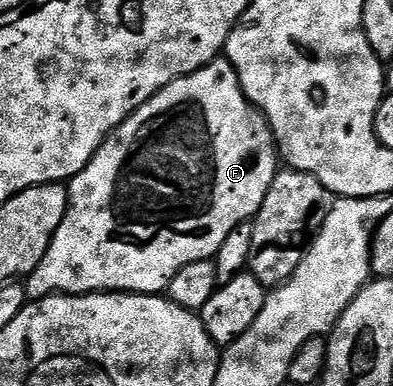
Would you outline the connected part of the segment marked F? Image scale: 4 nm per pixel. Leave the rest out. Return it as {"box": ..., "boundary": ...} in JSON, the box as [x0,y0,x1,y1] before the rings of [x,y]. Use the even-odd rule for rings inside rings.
{"box":[26,56,278,299],"boundary":[[[221,56],[208,66],[203,66],[201,70],[196,70],[192,74],[182,76],[178,80],[174,80],[166,88],[162,88],[150,100],[146,100],[146,104],[142,104],[137,110],[130,115],[121,126],[112,131],[107,138],[104,139],[102,145],[98,148],[98,152],[88,161],[88,167],[82,172],[78,172],[67,183],[68,188],[68,211],[62,220],[62,224],[58,224],[58,232],[54,232],[54,240],[50,240],[50,248],[46,248],[46,256],[42,256],[42,264],[38,264],[38,268],[34,268],[32,274],[26,278],[26,294],[29,299],[48,298],[51,294],[158,294],[163,295],[168,289],[170,280],[174,280],[174,276],[178,276],[178,272],[182,272],[182,268],[186,268],[186,264],[198,264],[198,260],[206,260],[207,258],[215,259],[218,248],[222,248],[222,244],[226,244],[226,236],[230,236],[230,232],[234,232],[234,228],[238,228],[243,224],[256,217],[256,213],[262,208],[262,200],[266,200],[266,192],[270,192],[270,184],[274,180],[274,176],[278,173],[278,151],[276,148],[276,140],[272,136],[272,129],[268,126],[263,114],[249,102],[248,97],[244,95],[244,89],[240,87],[240,81],[234,69],[228,62],[227,57]]]}

